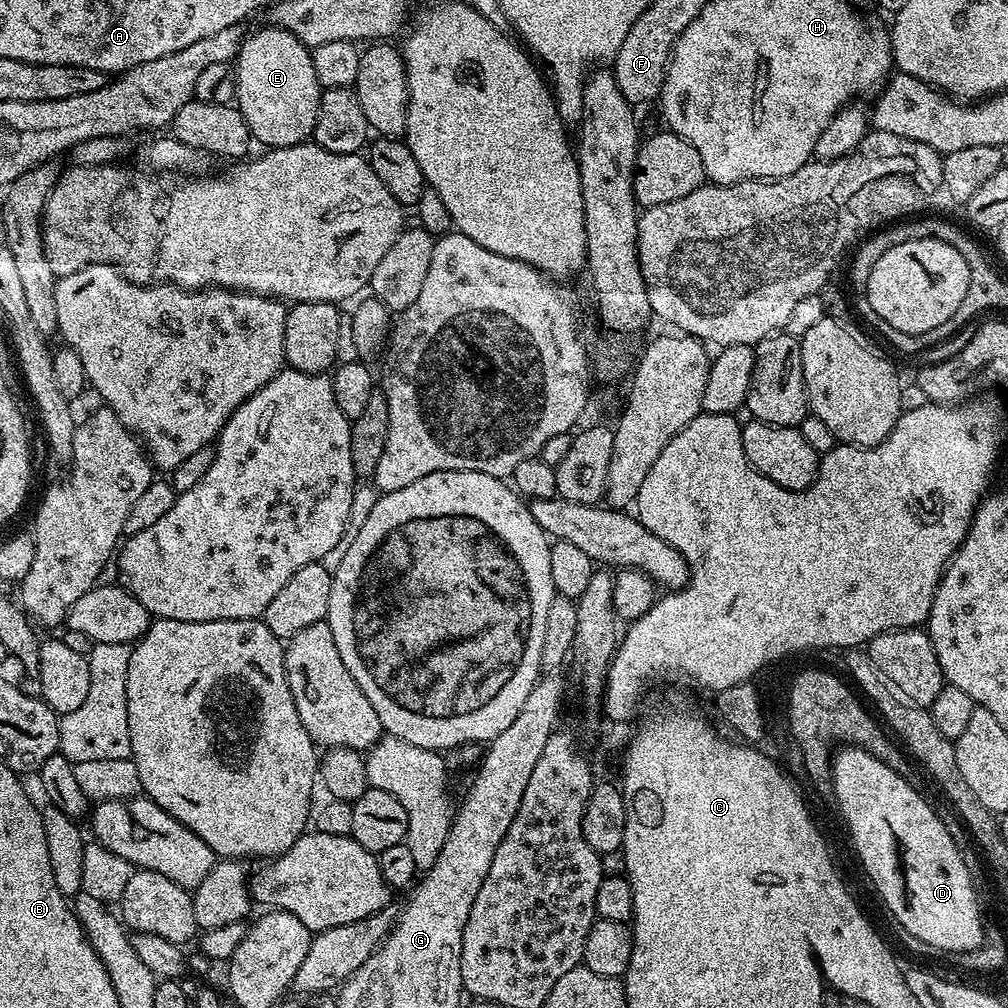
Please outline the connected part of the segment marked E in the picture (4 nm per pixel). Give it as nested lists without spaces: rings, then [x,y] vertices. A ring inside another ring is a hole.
[[[274,24],[264,26],[264,44],[272,44],[272,48],[264,48],[268,56],[244,56],[244,51],[234,61],[236,69],[236,107],[246,119],[247,128],[256,141],[264,148],[285,148],[307,141],[314,133],[317,112],[320,109],[322,89],[314,71],[311,51],[295,36],[278,28]]]

